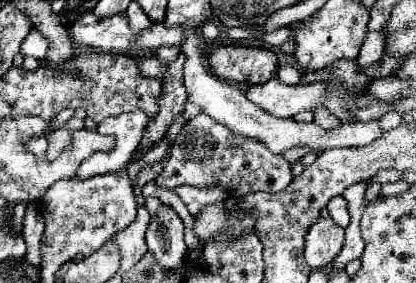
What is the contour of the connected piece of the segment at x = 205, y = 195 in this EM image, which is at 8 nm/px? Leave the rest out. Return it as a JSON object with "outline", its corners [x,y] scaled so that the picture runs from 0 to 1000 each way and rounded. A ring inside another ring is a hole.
{"outline":[[[438,657],[438,664],[423,664],[418,671],[438,714],[447,721],[452,749],[462,763],[481,763],[486,735],[490,728],[505,728],[505,721],[519,721],[519,714],[534,714],[548,700],[548,678],[538,657],[519,657],[519,664],[462,664],[462,657]]]}

